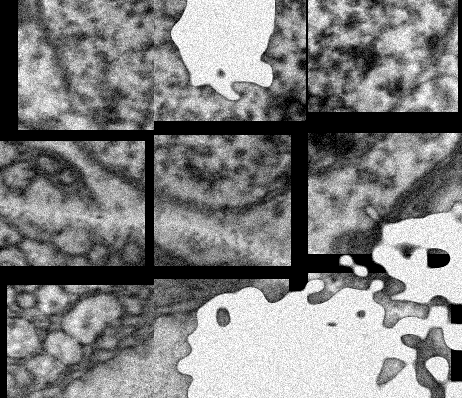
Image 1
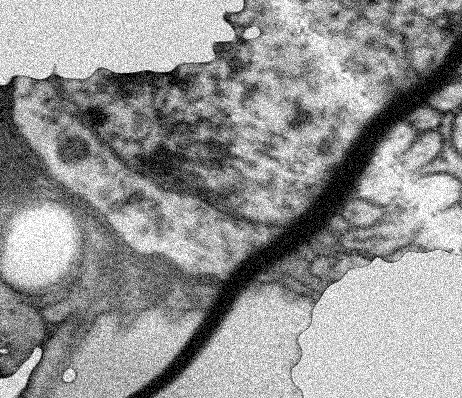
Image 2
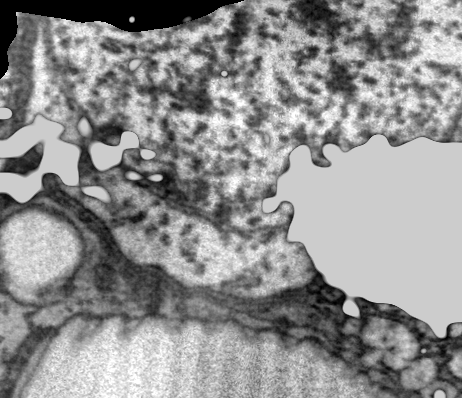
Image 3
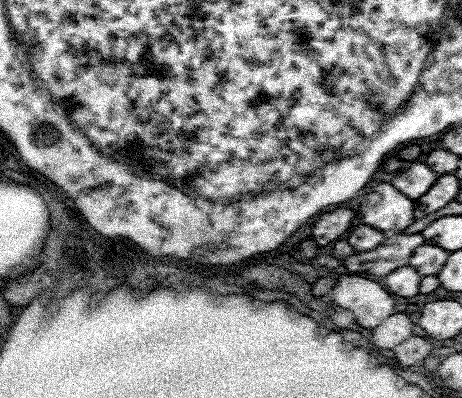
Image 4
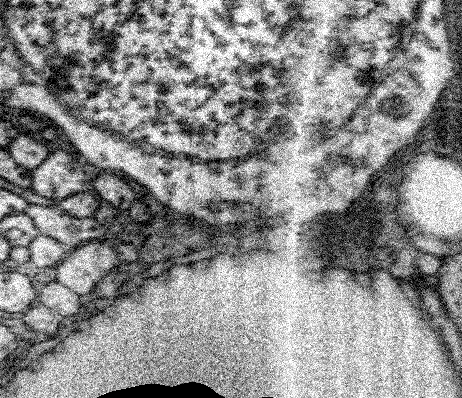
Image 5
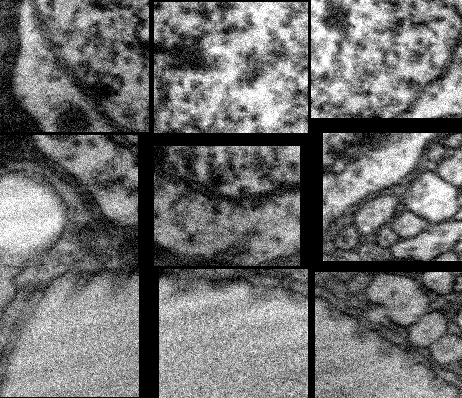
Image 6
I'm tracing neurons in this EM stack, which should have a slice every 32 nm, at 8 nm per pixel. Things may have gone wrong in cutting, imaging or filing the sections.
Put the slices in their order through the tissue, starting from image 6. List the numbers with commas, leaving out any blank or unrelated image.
6, 3, 4, 2, 5, 1

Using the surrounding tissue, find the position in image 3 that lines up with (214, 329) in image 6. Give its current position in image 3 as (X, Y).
(207, 369)

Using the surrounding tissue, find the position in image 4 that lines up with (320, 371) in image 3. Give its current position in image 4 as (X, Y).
(292, 332)

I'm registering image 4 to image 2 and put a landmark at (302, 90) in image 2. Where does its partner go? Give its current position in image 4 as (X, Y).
(266, 75)

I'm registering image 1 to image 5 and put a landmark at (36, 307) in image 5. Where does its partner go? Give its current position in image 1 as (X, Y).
(38, 354)

